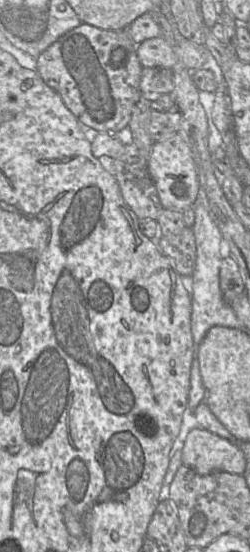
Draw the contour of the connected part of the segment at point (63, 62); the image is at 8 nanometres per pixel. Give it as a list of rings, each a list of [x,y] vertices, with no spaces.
[[[87,23],[62,35],[37,57],[37,73],[54,90],[77,121],[99,133],[118,133],[129,125],[135,103],[141,97],[142,65],[136,52],[137,45],[125,30],[104,30]]]

